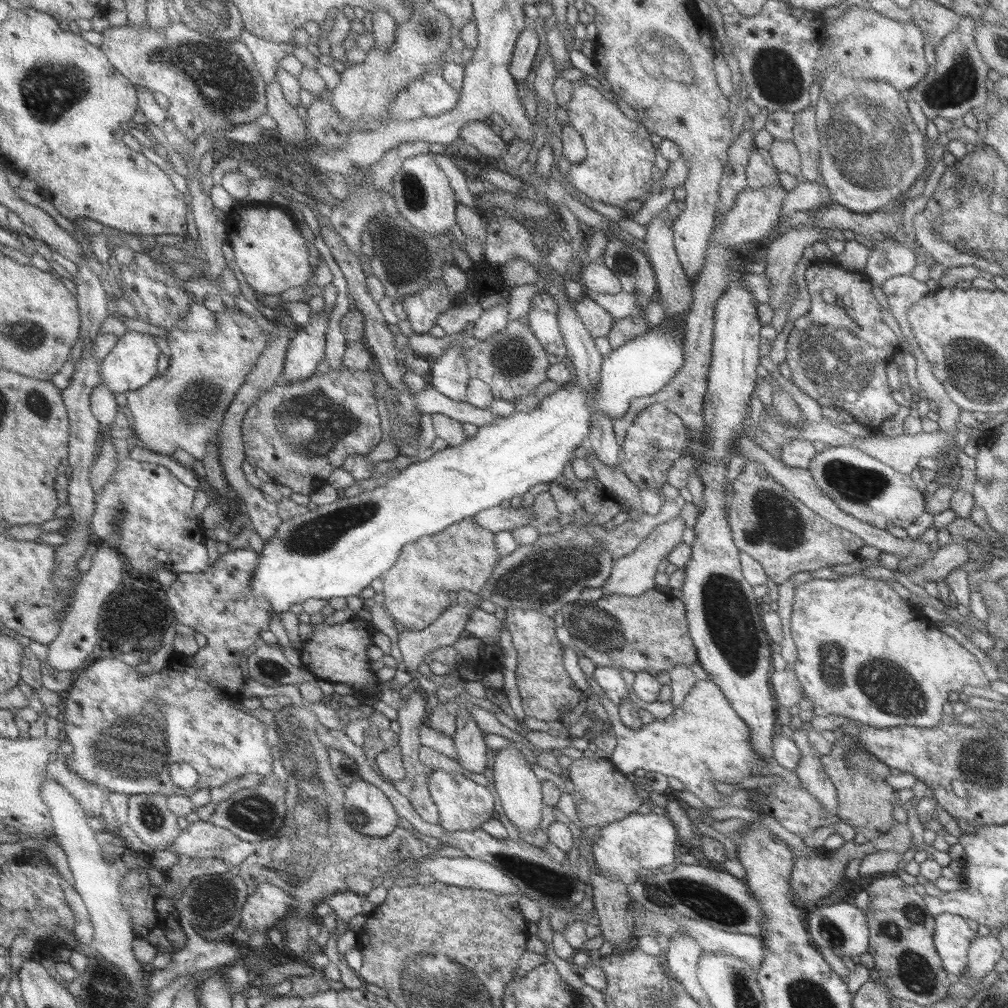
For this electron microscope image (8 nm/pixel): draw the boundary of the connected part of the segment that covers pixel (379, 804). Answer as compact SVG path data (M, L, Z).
M358 780L347 787L346 810L354 829L367 836L385 838L397 832L400 815L393 800L378 785Z

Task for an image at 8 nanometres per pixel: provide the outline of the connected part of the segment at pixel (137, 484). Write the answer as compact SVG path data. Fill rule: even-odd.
M131 456L121 457L119 469L104 489L105 492L98 497L96 514L92 518L92 531L106 542L118 529L122 533L122 542L118 546L120 552L142 574L155 574L160 568L167 568L179 576L182 573L201 573L214 566L210 563L208 554L206 528L202 518L194 512L194 500L200 490L184 484L170 468L150 462L138 462Z

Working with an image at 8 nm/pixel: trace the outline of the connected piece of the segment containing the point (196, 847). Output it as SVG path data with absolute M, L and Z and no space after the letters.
M204 820L192 823L173 846L167 848L169 854L188 855L195 859L222 859L231 867L242 866L259 850L258 844L242 840L232 830Z

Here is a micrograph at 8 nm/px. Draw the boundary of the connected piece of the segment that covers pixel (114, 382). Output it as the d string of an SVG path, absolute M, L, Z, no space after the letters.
M128 331L125 335L120 336L118 345L112 350L112 353L101 362L101 371L103 384L108 386L112 392L137 391L153 382L160 373L158 372L158 360L160 360L160 346L156 346L154 335Z

